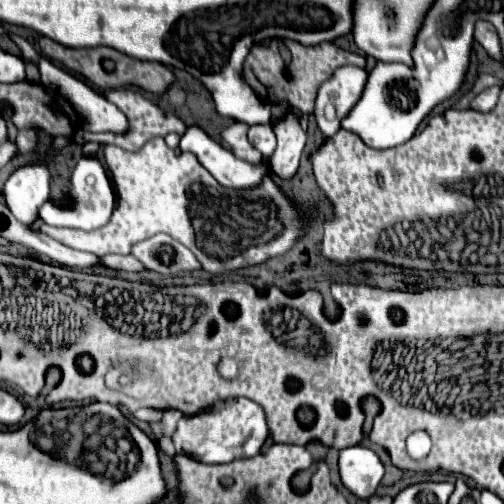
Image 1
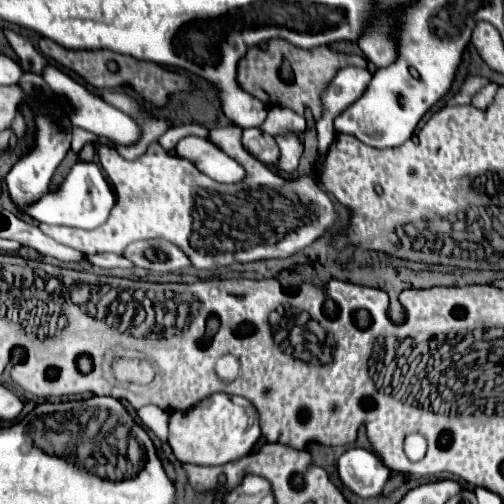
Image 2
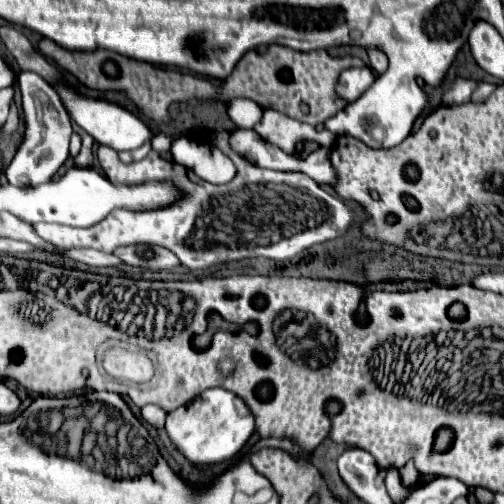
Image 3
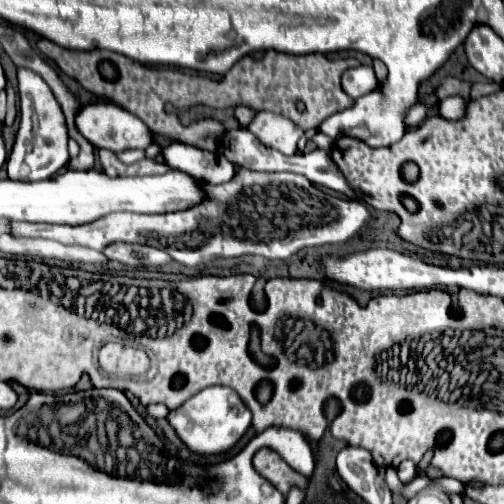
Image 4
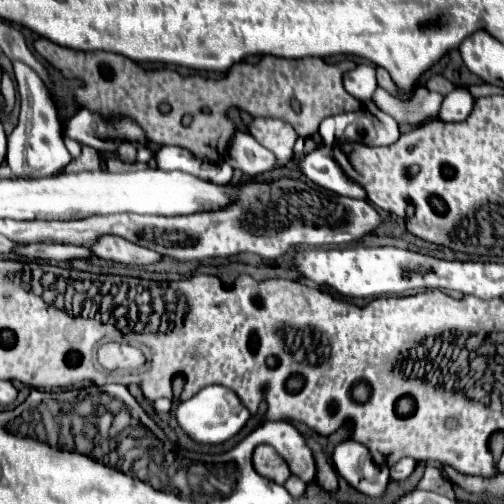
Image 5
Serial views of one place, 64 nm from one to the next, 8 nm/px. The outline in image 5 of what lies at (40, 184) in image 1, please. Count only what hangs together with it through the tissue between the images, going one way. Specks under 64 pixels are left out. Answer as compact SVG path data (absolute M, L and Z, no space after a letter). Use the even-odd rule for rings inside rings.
M14 62L14 74L16 74L18 92L22 98L22 110L20 110L18 126L8 136L6 164L20 178L54 176L72 160L72 156L68 154L66 146L64 146L64 128L60 122L56 104L50 98L46 84L40 80L40 76L30 66L26 66L22 62Z

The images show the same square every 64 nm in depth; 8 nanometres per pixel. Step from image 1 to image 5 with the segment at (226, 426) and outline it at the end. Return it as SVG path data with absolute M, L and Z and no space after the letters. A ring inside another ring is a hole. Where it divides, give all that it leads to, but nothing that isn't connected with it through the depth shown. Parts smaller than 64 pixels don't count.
M206 386L196 396L192 396L190 400L182 402L176 408L178 426L186 432L188 438L206 446L218 446L218 444L228 442L244 428L248 420L250 420L248 408L240 402L236 392L228 390L226 386Z

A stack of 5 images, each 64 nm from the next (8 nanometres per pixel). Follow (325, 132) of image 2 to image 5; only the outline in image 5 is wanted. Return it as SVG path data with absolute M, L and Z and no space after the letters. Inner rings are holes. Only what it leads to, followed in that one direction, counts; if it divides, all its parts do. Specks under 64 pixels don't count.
M358 64L354 70L344 74L344 88L358 100L372 98L376 90L376 74L374 66L370 64Z

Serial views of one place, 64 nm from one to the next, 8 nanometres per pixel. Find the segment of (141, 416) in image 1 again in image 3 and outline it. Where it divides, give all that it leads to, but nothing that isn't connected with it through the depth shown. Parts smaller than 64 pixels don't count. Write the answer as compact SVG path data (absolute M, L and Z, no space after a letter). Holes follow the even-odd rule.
M156 404L144 406L144 408L142 408L142 418L144 418L150 426L154 426L156 430L162 430L164 424L166 424L166 412L164 412L160 406L156 406Z

